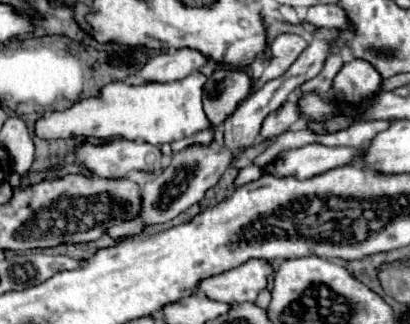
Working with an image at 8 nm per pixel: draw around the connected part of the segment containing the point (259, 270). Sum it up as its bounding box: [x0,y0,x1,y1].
[199,259,273,305]

